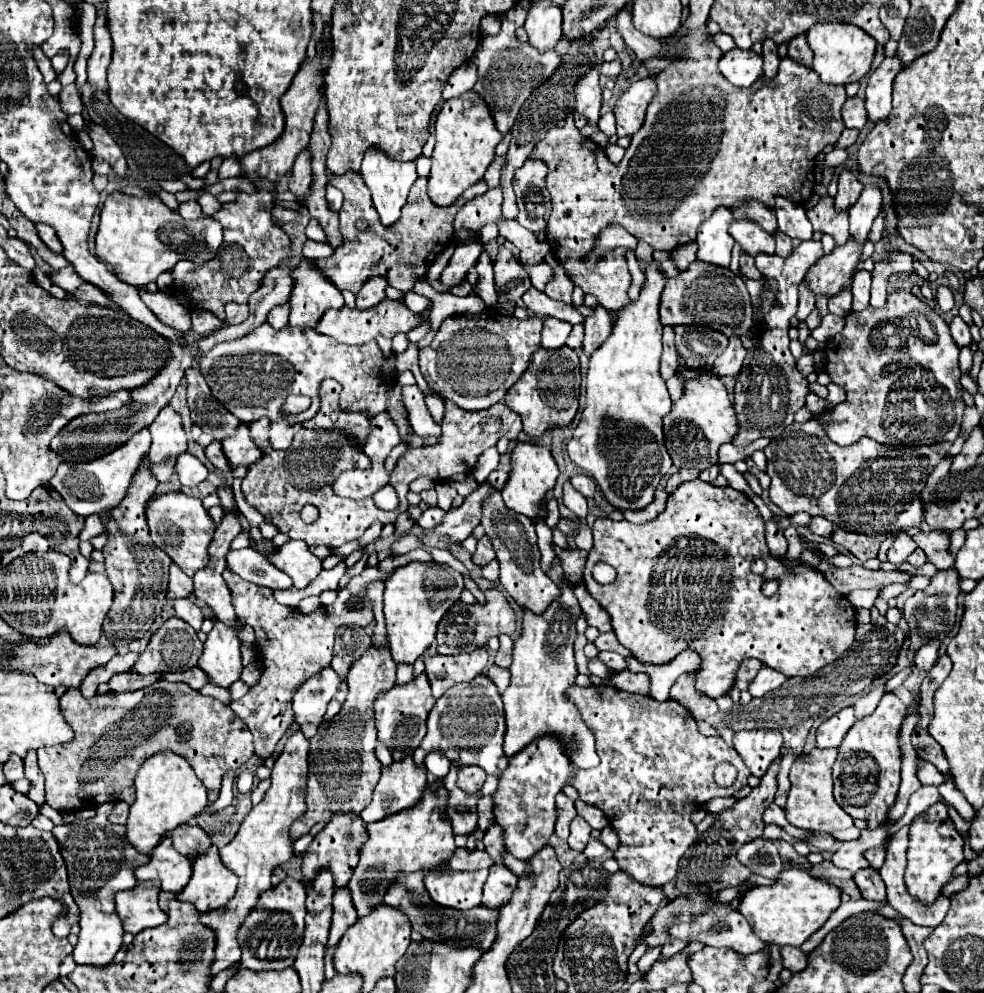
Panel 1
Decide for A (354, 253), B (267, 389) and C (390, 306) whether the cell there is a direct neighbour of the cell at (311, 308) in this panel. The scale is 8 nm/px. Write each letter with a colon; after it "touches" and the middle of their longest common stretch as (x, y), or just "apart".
A: touches (326, 278)
B: touches (302, 326)
C: touches (325, 312)

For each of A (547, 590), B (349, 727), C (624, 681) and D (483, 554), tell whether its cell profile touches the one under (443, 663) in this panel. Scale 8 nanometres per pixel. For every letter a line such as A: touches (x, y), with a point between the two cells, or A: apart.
A: apart
B: apart
C: apart
D: apart

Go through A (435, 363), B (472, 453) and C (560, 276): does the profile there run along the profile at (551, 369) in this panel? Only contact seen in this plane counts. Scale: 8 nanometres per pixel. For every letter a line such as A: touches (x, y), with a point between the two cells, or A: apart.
A: touches (520, 376)
B: touches (514, 413)
C: apart

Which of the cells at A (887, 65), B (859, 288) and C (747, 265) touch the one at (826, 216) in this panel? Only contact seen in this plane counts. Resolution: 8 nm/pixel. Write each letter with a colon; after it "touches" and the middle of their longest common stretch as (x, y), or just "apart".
A: apart
B: apart
C: apart

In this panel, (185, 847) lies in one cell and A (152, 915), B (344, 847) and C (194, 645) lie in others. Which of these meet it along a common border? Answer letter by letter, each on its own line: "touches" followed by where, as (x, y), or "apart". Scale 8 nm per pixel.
A: apart
B: apart
C: apart

